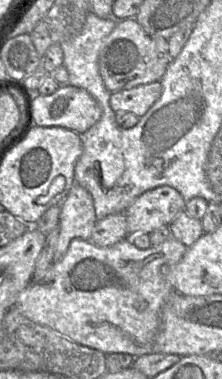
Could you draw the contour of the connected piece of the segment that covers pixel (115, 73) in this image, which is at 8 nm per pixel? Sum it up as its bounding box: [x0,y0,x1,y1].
[98,18,171,92]

